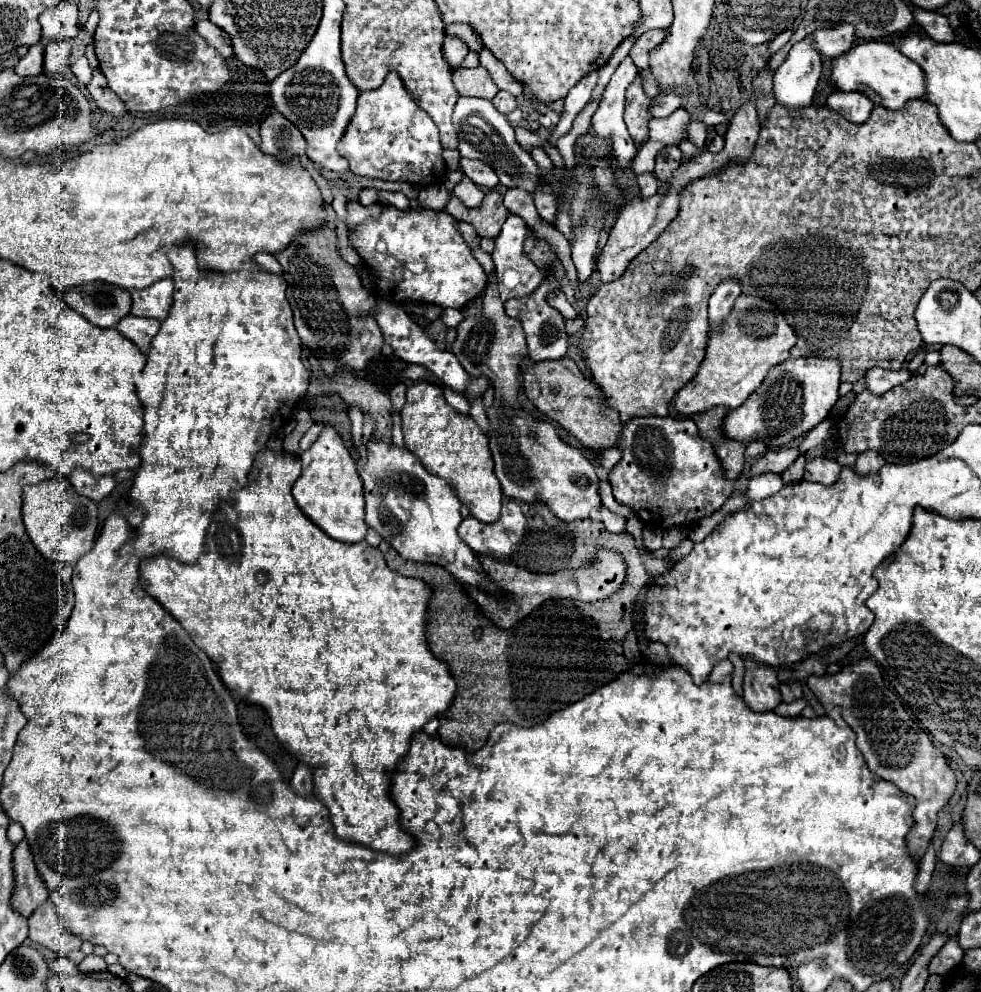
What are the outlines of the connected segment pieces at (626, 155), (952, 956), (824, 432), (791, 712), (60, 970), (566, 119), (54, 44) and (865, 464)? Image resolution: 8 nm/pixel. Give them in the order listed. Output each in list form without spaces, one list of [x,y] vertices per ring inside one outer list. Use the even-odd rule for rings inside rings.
[[[626,57],[618,69],[614,71],[610,83],[604,89],[602,101],[598,111],[592,117],[592,127],[600,139],[612,145],[614,157],[618,159],[620,167],[628,167],[628,163],[636,155],[636,145],[628,135],[624,123],[624,93],[630,87],[632,79],[636,79],[638,69],[630,57]]]
[[[952,937],[952,939],[940,949],[940,953],[932,959],[932,963],[930,963],[928,969],[930,969],[930,973],[944,975],[944,973],[948,973],[950,969],[954,969],[954,967],[960,965],[962,955],[964,955],[964,949],[960,947],[958,937]]]
[[[830,418],[824,420],[820,425],[817,425],[812,431],[809,431],[805,439],[800,444],[800,451],[806,453],[808,450],[821,444],[829,434],[833,426],[833,421]]]
[[[798,699],[792,703],[780,703],[780,707],[776,707],[776,713],[784,717],[800,717],[804,707],[806,707],[806,699]]]
[[[58,957],[54,963],[50,963],[50,969],[58,975],[76,975],[76,973],[80,973],[78,965],[74,961],[70,961],[68,957]]]
[[[564,113],[562,115],[562,119],[560,119],[560,123],[556,125],[556,129],[554,129],[554,133],[552,133],[552,137],[550,137],[550,143],[554,145],[554,141],[560,137],[560,135],[564,135],[564,133],[568,133],[570,131],[570,127],[572,127],[572,123],[574,123],[574,119],[576,117],[570,117],[568,113]]]
[[[50,41],[44,53],[44,71],[54,75],[70,63],[70,47],[66,41]]]
[[[864,451],[864,453],[858,455],[858,461],[856,461],[854,469],[856,469],[856,473],[866,475],[866,473],[878,471],[884,463],[886,463],[886,461],[878,455],[878,451]]]

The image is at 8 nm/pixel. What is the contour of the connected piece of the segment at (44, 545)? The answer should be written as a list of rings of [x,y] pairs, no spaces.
[[[56,477],[52,481],[24,487],[22,523],[40,555],[58,563],[76,565],[78,559],[94,547],[98,529],[98,507],[92,499],[84,499],[82,495],[78,495],[66,477]]]

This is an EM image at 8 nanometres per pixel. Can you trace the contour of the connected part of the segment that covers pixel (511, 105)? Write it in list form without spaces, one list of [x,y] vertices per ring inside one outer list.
[[[498,91],[496,97],[492,99],[492,103],[494,103],[494,107],[496,107],[502,115],[508,115],[510,111],[516,109],[516,99],[514,99],[508,91]]]

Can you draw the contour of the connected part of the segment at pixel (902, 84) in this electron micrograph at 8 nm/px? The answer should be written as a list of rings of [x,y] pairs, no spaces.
[[[864,41],[852,47],[846,55],[832,61],[830,83],[838,91],[860,91],[874,105],[886,109],[902,109],[906,101],[924,97],[924,71],[906,55],[902,55],[894,45],[884,41]]]

